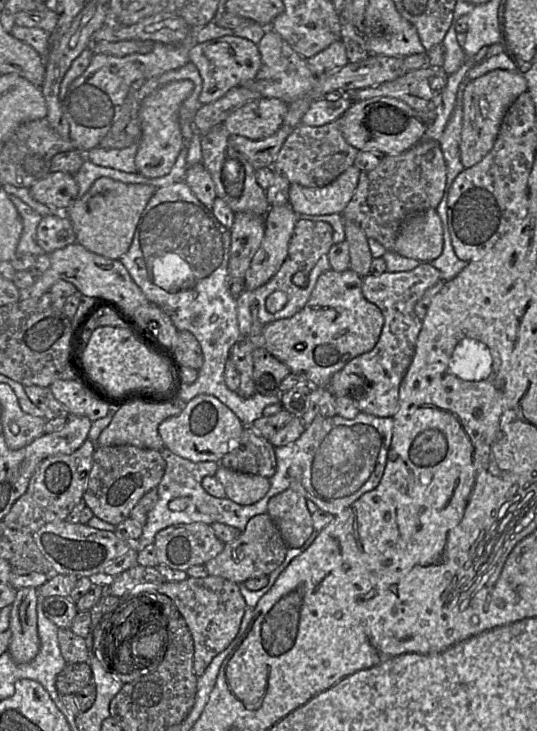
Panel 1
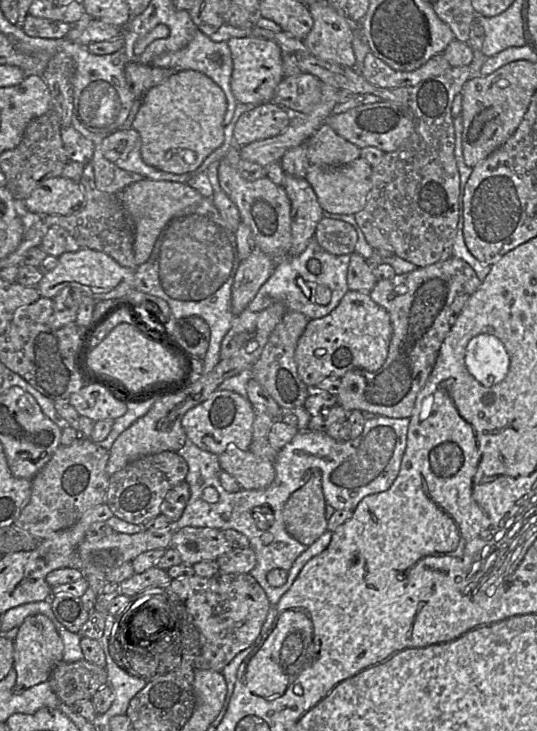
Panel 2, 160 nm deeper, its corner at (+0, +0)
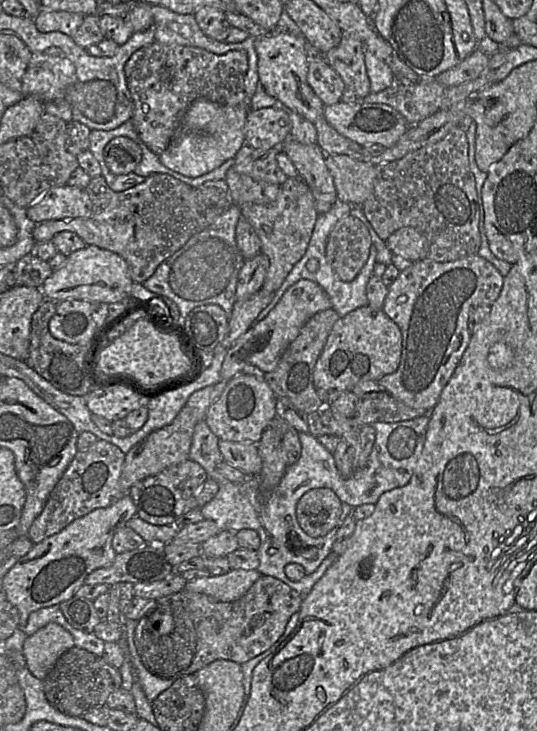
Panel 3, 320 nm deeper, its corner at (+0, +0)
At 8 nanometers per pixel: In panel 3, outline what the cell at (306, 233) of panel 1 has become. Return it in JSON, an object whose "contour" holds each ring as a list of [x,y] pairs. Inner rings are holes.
{"contour":[[[341,218],[333,227],[326,244],[326,259],[344,282],[353,281],[373,246],[367,227],[358,218]]]}

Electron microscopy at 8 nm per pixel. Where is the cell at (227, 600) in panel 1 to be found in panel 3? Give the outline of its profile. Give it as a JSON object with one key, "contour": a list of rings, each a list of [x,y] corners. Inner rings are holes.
{"contour":[[[261,575],[251,588],[234,602],[220,602],[205,594],[184,589],[157,599],[158,610],[149,617],[149,622],[151,622],[149,638],[155,640],[155,644],[162,644],[162,646],[169,645],[173,638],[174,652],[154,655],[146,651],[144,660],[142,659],[143,654],[137,654],[137,657],[143,662],[144,668],[147,666],[151,673],[168,680],[194,675],[216,660],[229,660],[243,664],[264,653],[278,642],[292,617],[299,611],[302,600],[303,596],[287,584],[265,575]]]}

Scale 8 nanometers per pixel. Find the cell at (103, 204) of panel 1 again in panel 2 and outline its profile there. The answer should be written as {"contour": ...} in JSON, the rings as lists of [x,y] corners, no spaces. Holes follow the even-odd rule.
{"contour":[[[144,179],[132,183],[116,194],[135,225],[134,257],[138,266],[150,257],[158,236],[178,213],[200,203],[204,197],[187,184]]]}

